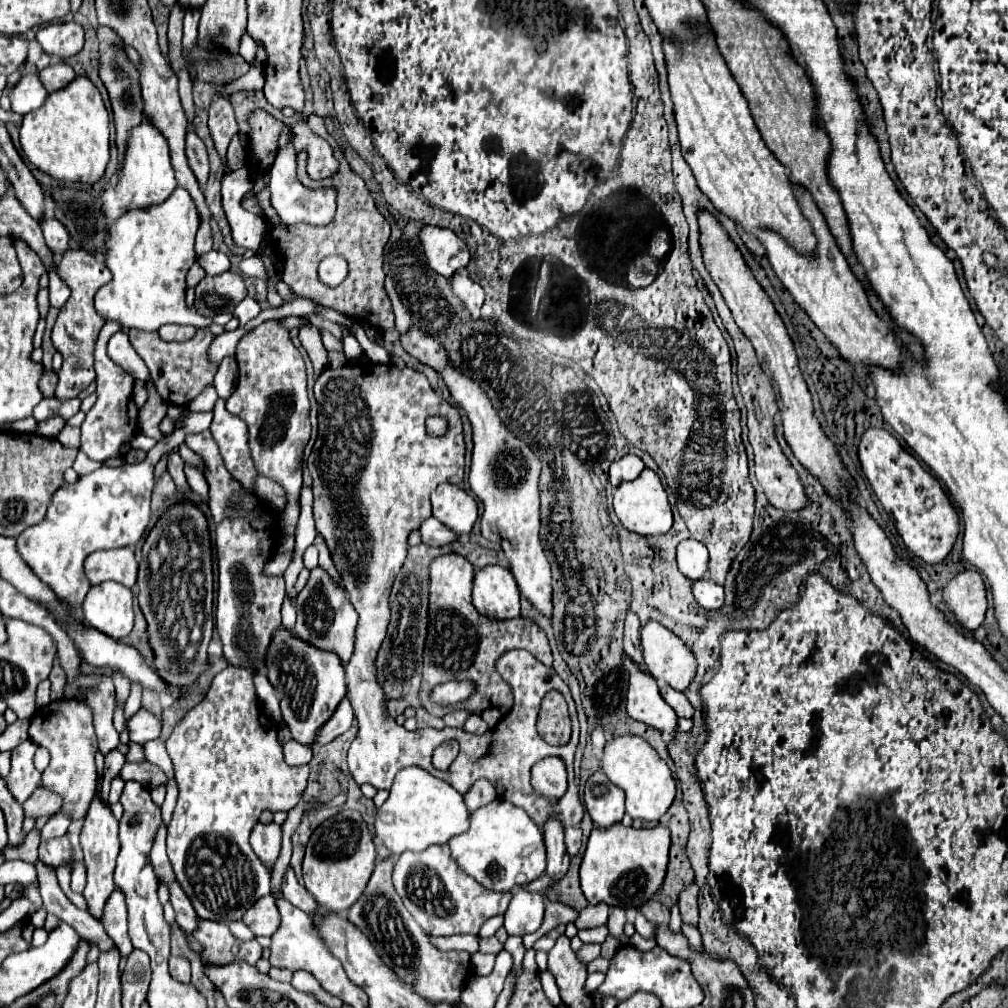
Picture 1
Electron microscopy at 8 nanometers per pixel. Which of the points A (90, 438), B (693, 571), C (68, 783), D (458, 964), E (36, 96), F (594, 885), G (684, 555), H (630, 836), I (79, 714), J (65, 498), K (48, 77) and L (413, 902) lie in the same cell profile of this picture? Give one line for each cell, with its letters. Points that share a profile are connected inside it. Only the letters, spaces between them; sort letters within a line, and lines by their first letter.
A
B G
C I
D
E
F H
J
K
L

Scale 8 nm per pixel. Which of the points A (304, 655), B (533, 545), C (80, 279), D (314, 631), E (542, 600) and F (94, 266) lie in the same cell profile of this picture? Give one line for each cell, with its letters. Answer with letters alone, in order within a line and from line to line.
A
B E
C F
D

